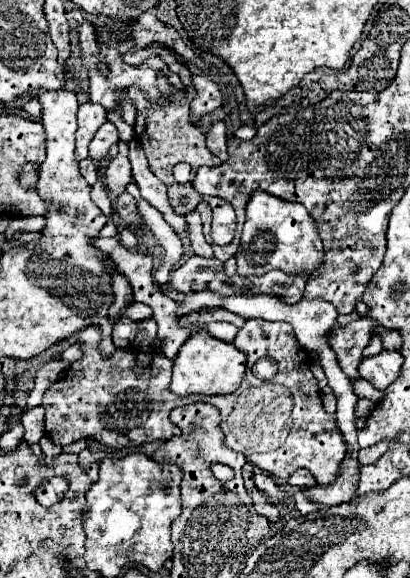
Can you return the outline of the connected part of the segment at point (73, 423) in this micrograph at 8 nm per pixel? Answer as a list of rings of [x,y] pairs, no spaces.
[[[86,329],[72,337],[76,343],[82,345],[82,359],[74,361],[66,375],[52,383],[48,391],[44,393],[42,407],[46,411],[46,433],[50,439],[64,447],[68,443],[74,443],[78,439],[94,439],[102,445],[108,445],[112,449],[124,449],[124,447],[138,447],[142,443],[150,443],[156,439],[170,439],[174,433],[178,435],[178,427],[174,427],[168,419],[170,411],[176,409],[176,403],[196,403],[200,401],[200,395],[192,397],[176,397],[168,385],[171,383],[173,361],[168,361],[164,355],[156,353],[136,353],[130,349],[118,349],[110,359],[102,359],[98,355],[98,331]]]

